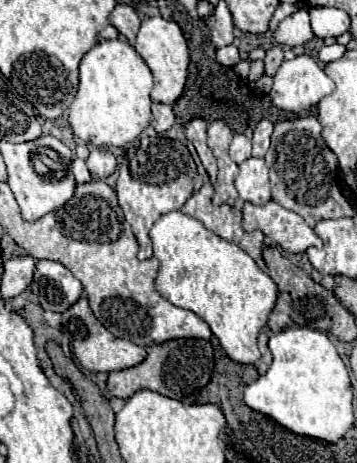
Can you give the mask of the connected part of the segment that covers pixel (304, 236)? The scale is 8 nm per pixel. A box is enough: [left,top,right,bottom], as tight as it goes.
[242,201,322,253]

